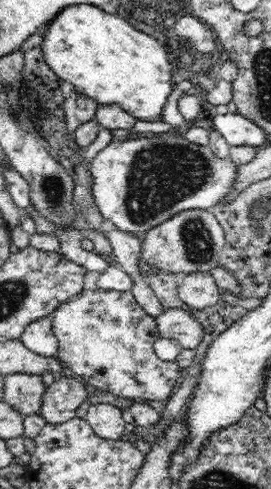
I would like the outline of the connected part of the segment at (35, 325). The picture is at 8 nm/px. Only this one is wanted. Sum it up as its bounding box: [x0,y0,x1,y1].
[21,316,58,359]

